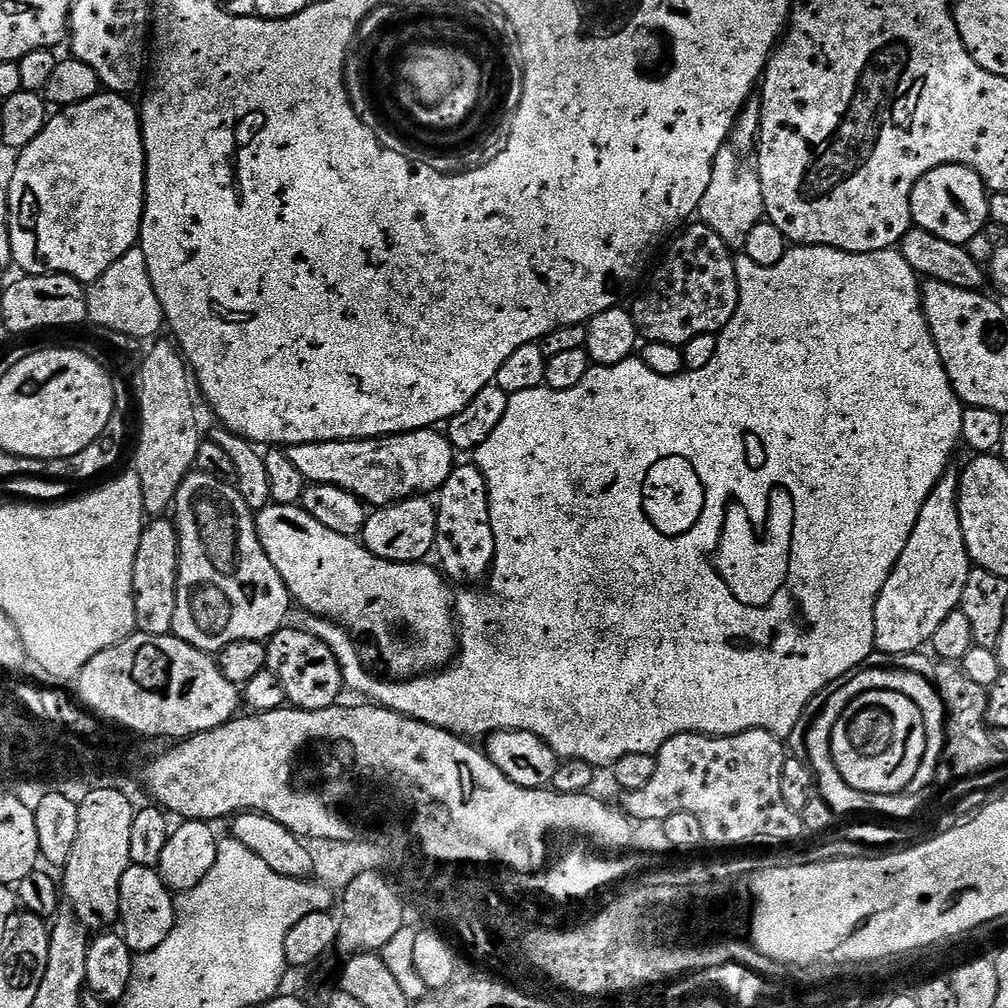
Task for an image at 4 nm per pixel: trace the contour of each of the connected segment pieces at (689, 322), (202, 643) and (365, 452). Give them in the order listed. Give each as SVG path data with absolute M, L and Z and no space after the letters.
M701 222L693 223L685 227L672 242L672 249L665 254L664 261L661 262L660 269L652 280L652 285L633 304L630 304L630 311L636 329L640 331L645 341L683 346L686 342L690 342L690 338L698 338L698 334L720 333L738 310L740 291L733 249L728 248L726 242L710 226Z
M193 470L178 490L175 512L174 523L180 535L180 569L176 587L178 607L174 610L172 635L209 654L220 653L230 646L230 642L267 642L278 629L289 623L288 611L294 608L294 601L286 582L282 582L282 574L278 574L274 562L266 558L266 550L262 550L262 542L256 533L256 516L246 506L235 483Z
M420 428L416 432L398 432L390 436L381 436L375 440L335 440L334 442L326 442L325 444L293 444L287 449L287 454L290 462L294 462L294 466L298 466L298 471L303 474L308 484L333 484L350 494L354 494L359 500L363 500L365 505L371 506L373 509L385 508L388 504L397 504L399 500L408 500L411 496L435 493L450 478L453 468L458 463L456 449L453 448L447 435L436 428Z

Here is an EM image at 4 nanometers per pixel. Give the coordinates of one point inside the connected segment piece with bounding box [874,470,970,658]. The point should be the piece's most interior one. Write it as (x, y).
(926, 584)

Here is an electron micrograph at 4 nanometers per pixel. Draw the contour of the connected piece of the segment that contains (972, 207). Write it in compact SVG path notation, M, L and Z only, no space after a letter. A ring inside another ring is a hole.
M947 164L930 170L919 180L912 191L912 223L922 230L930 230L930 234L938 234L938 238L946 238L946 242L954 242L965 246L971 245L976 235L985 231L989 223L988 201L989 189L984 186L984 179L972 168L961 164Z

